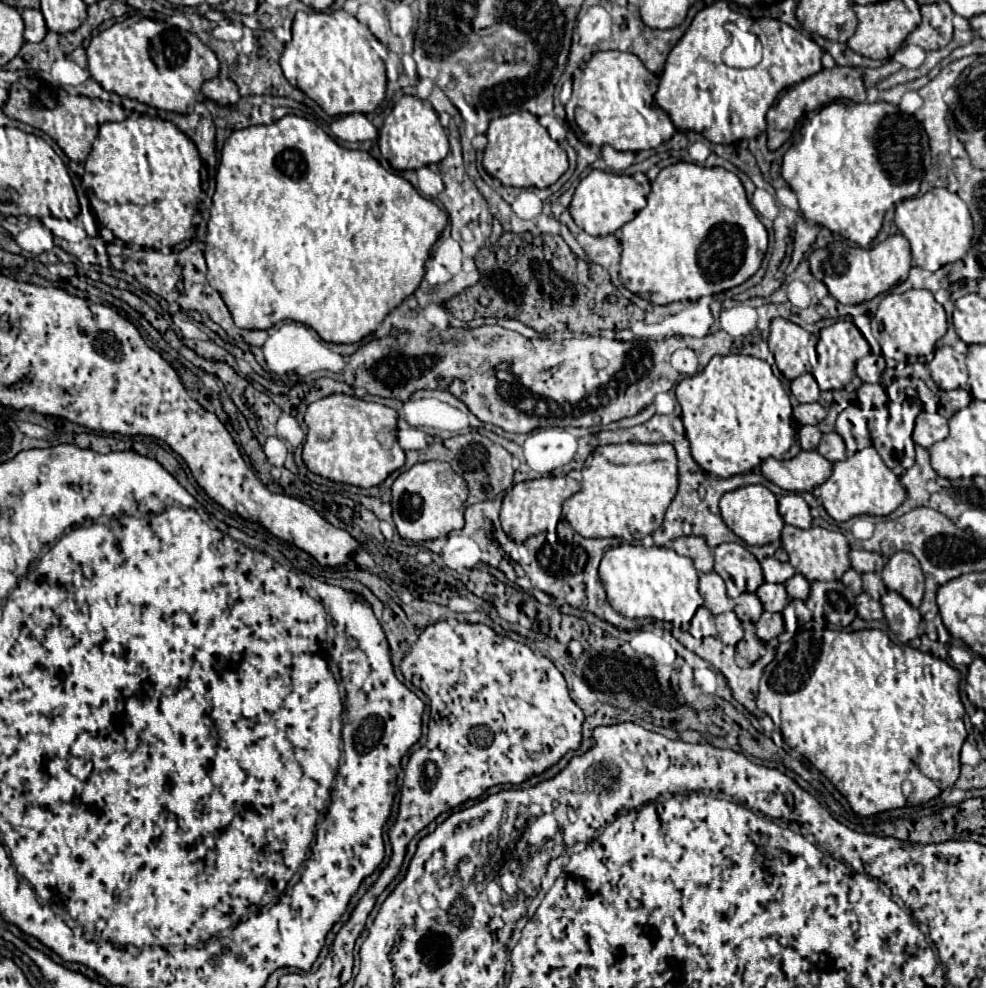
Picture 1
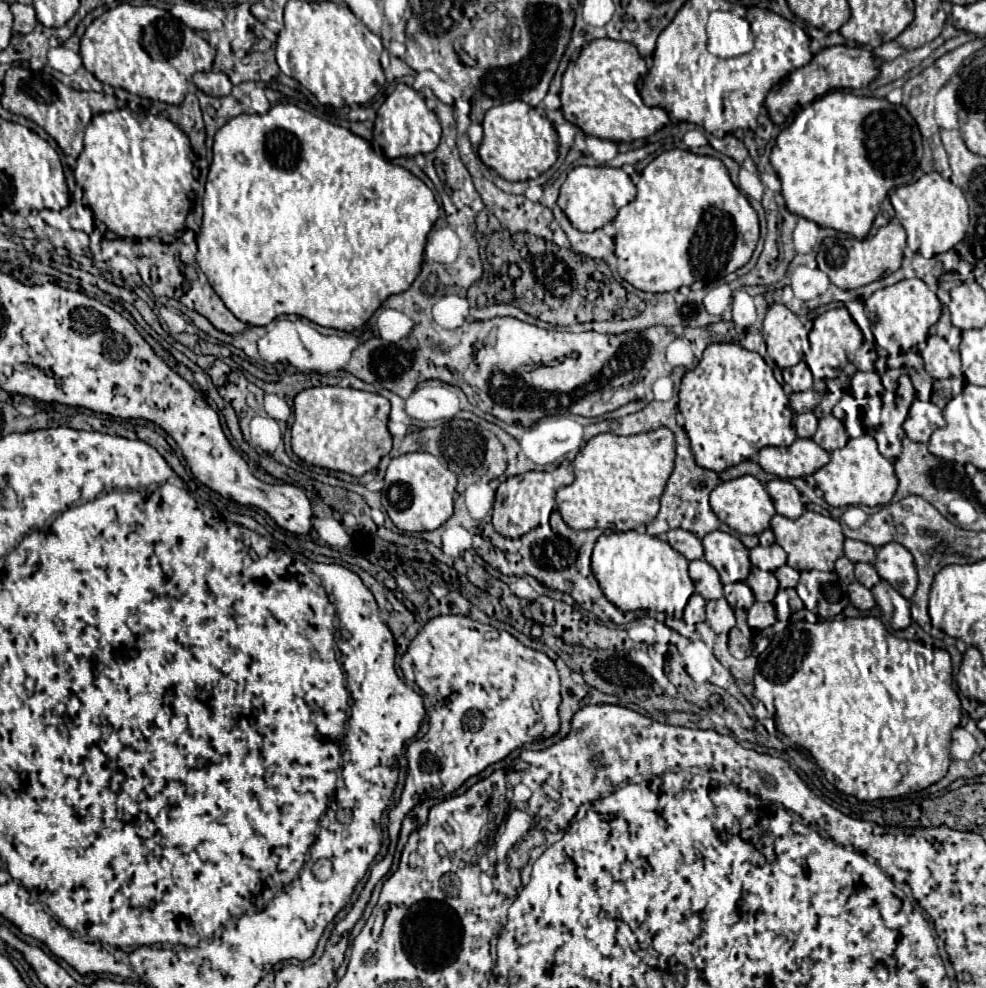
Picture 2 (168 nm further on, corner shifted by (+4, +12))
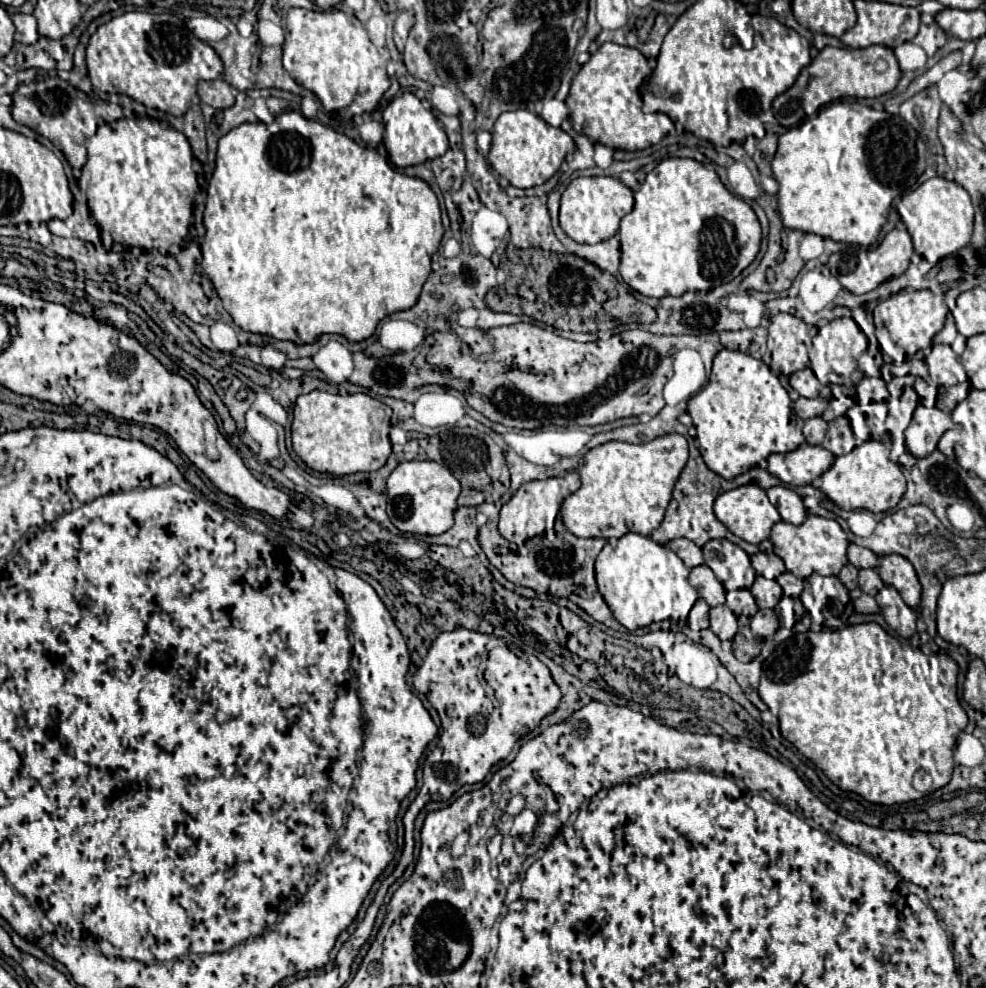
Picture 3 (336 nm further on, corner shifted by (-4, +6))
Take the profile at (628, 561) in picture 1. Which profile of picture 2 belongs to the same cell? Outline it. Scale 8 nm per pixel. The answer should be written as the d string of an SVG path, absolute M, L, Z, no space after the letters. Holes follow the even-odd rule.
M637 530L601 534L591 558L591 568L603 594L619 610L657 610L673 620L683 618L683 608L695 592L687 566L689 562L685 556L673 550L665 540L651 534L639 534Z

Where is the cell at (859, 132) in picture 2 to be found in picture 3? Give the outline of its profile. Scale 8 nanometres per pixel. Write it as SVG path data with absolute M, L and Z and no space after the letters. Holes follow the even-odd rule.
M833 102L833 104L825 106L823 110L819 110L817 116L811 116L809 120L805 120L805 122L792 127L791 130L783 132L779 136L779 146L777 146L777 152L775 152L773 162L771 162L771 170L775 174L775 180L779 182L779 192L777 192L777 206L779 208L777 208L777 212L779 212L779 218L781 218L783 226L791 228L791 230L801 230L801 232L811 232L811 234L817 234L817 236L823 236L823 238L831 238L835 242L861 244L861 246L875 244L881 226L887 222L887 214L889 214L889 206L891 206L893 198L903 194L903 184L915 184L917 182L919 174L917 174L915 142L917 142L917 132L901 116L893 116L893 114L887 114L887 112L877 112L877 110L867 108L859 102Z

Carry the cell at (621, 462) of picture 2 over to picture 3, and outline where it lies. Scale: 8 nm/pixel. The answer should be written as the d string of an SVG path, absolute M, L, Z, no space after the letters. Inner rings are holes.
M665 434L647 444L627 444L627 442L605 442L591 448L579 462L581 488L565 498L561 506L561 518L565 528L579 538L621 538L627 532L649 536L663 522L667 504L671 500L673 486L685 468L689 458L687 440L681 434Z

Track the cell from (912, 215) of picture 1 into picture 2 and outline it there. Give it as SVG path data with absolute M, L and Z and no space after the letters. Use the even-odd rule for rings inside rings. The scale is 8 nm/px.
M929 172L913 184L895 188L889 194L889 200L895 208L895 216L901 220L907 232L907 246L913 252L919 252L923 258L933 258L935 254L951 250L966 235L969 224L967 200L963 192L939 172Z

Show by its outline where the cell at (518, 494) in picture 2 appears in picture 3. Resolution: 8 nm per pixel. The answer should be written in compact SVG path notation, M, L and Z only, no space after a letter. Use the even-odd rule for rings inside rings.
M569 472L563 478L547 478L547 480L533 480L527 482L525 486L521 486L517 490L517 494L501 508L499 514L499 532L503 538L507 538L509 542L521 546L525 544L529 538L545 534L547 530L553 530L553 522L556 521L559 513L561 502L571 496L577 488L581 486L579 474L577 472Z

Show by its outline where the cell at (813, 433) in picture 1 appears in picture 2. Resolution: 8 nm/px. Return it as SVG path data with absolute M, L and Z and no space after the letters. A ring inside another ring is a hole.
M805 412L805 414L797 414L795 416L795 430L799 438L811 438L817 430L817 418L813 412Z

